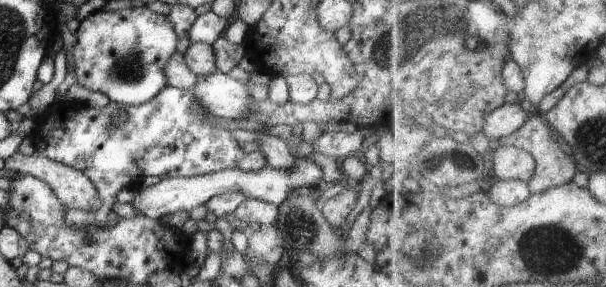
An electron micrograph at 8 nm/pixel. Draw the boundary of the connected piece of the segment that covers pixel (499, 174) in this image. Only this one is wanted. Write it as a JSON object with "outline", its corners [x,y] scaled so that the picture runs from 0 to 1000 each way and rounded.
{"outline":[[[827,505],[822,523],[814,526],[814,547],[815,627],[858,624],[873,634],[884,606],[888,578],[884,547],[856,509]]]}

